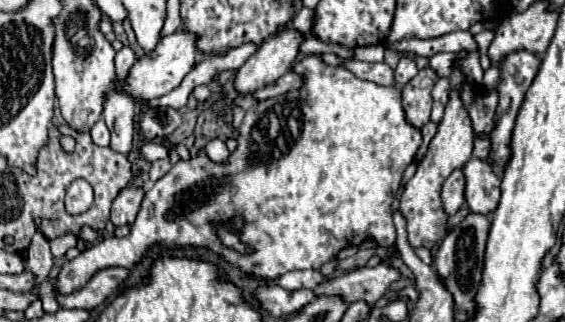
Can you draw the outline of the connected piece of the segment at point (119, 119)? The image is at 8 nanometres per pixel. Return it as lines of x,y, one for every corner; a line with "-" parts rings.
110,92
108,102
104,106
104,112
102,112
102,116
114,116
110,148
116,152
122,152
122,154
128,154
132,150
134,106
136,106
136,102
128,94

